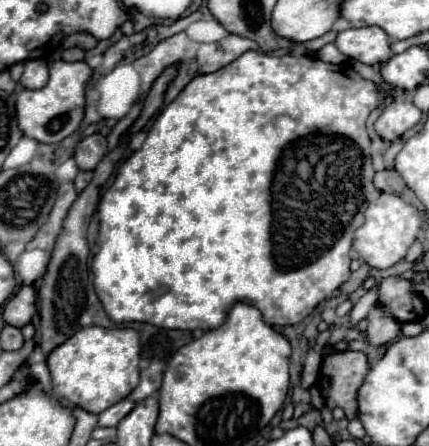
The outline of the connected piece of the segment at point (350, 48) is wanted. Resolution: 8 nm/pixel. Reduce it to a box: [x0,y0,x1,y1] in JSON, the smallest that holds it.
[334,26,392,64]

